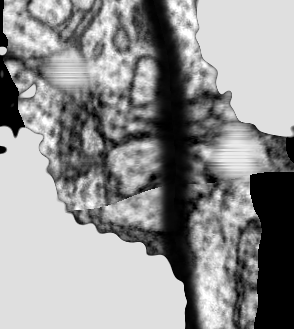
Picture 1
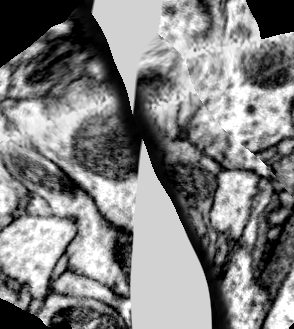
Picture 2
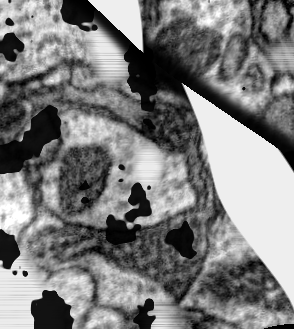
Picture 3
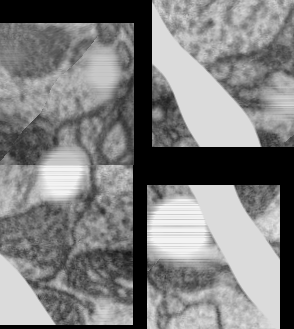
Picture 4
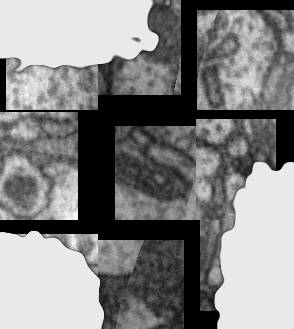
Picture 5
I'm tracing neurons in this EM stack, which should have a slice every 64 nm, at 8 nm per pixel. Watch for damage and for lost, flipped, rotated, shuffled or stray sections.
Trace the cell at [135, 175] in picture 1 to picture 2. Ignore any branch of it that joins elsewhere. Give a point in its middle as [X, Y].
[232, 209]

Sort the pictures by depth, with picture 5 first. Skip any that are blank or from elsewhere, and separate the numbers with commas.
5, 1, 3, 4, 2

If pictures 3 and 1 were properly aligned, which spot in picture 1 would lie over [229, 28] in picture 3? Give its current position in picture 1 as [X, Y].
[122, 0]

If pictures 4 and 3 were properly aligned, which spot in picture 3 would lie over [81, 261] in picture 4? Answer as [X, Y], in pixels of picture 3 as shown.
[214, 270]

